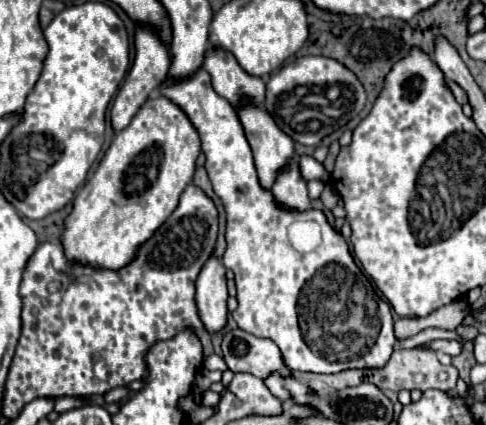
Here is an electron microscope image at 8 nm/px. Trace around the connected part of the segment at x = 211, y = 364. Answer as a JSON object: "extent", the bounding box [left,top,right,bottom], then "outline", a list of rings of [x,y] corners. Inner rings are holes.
{"extent":[203,353,228,371],"outline":[[[215,353],[204,359],[203,367],[211,371],[214,370],[225,371],[226,369],[228,369],[223,358]]]}

